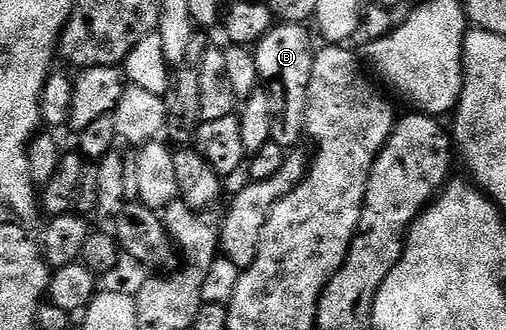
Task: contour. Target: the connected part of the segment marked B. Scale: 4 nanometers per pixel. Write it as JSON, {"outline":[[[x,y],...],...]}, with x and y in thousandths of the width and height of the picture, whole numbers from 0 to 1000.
{"outline":[[[567,70],[540,73],[538,91],[502,139],[510,227],[532,273],[561,270],[561,309],[551,309],[549,339],[538,358],[538,427],[563,445],[577,445],[605,403],[609,373],[609,267],[621,203],[617,112],[601,76]]]}

